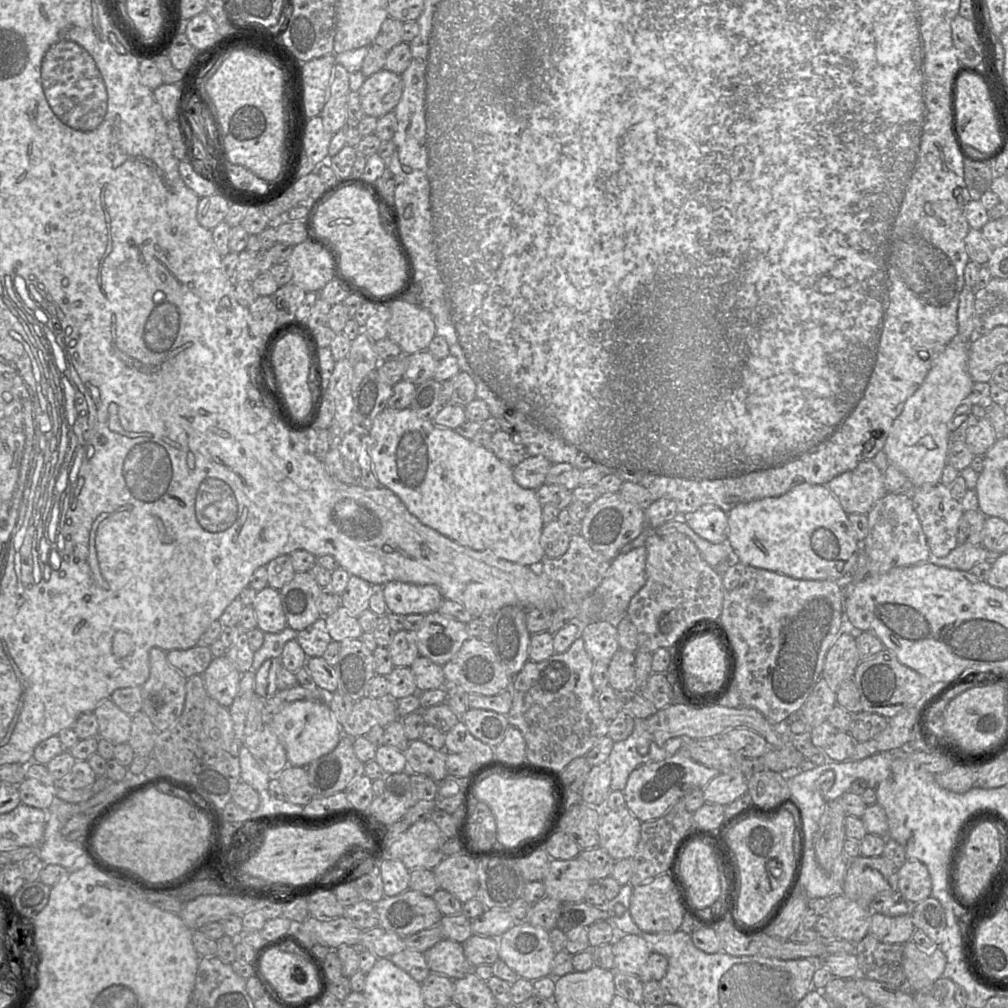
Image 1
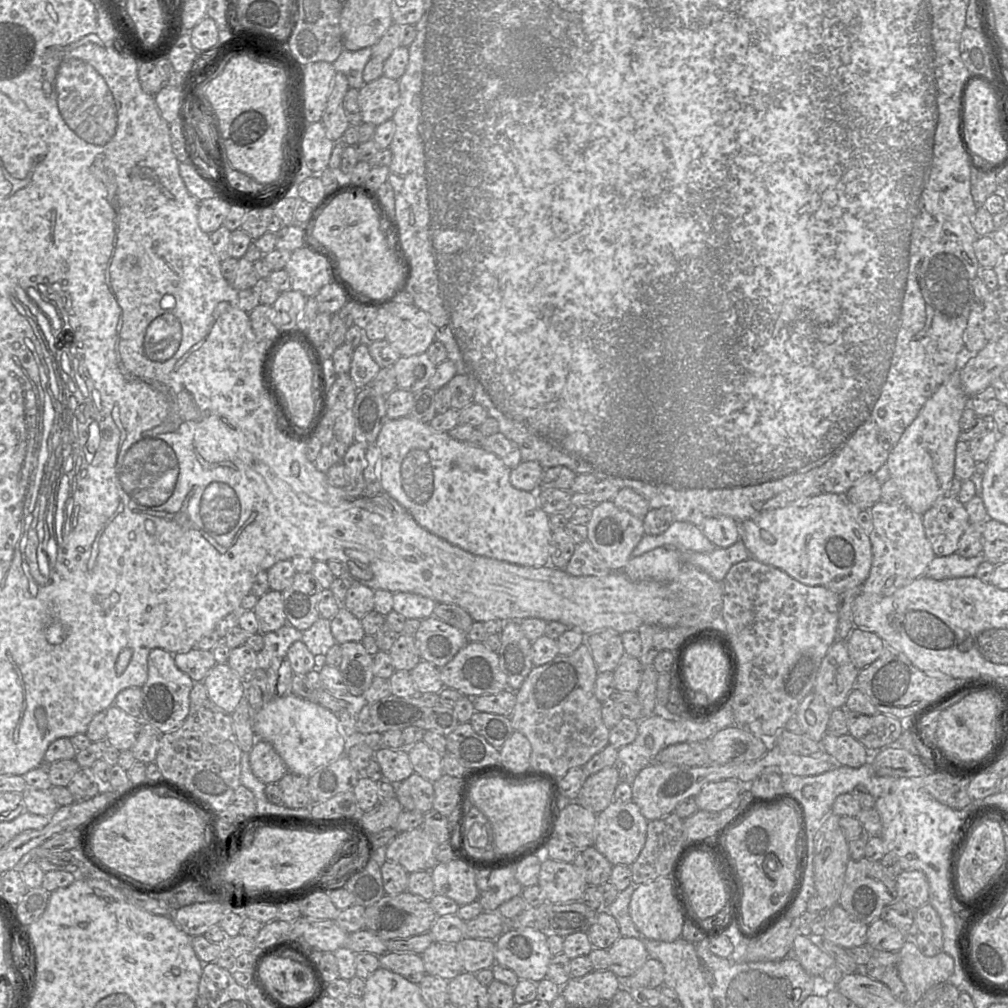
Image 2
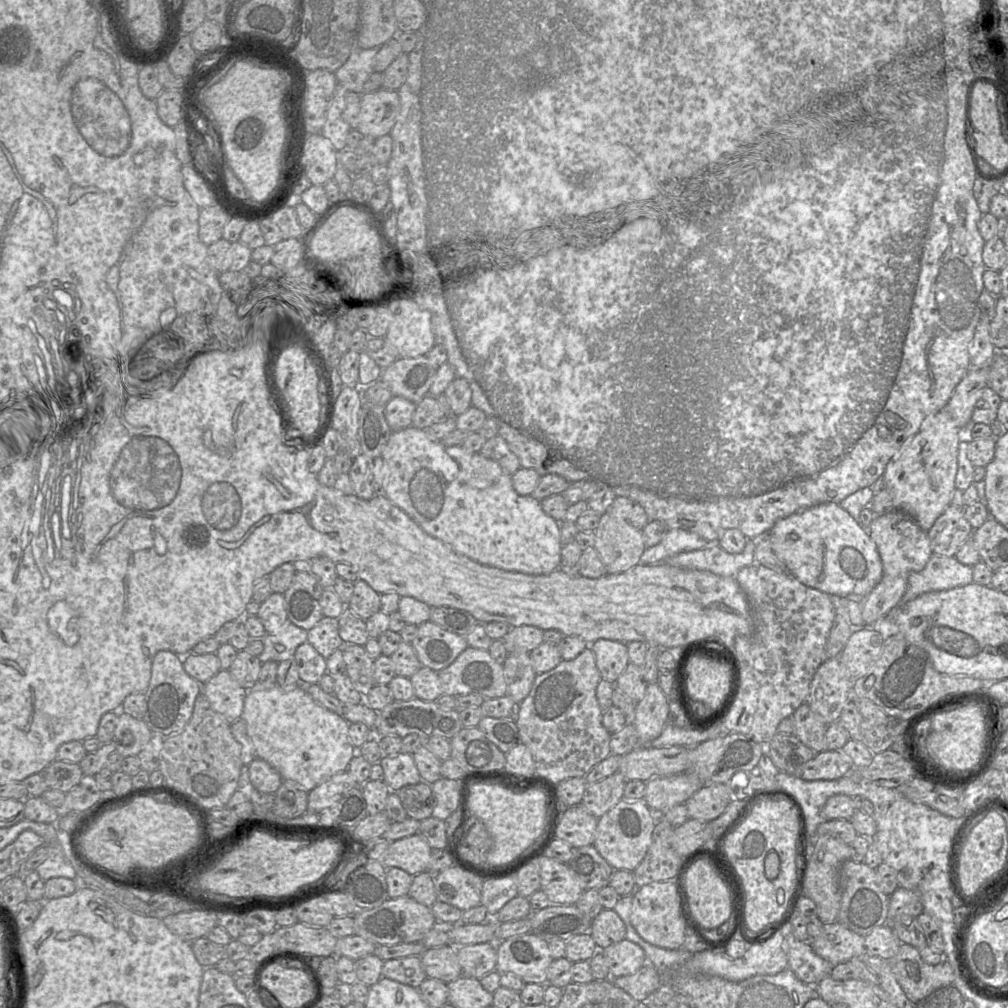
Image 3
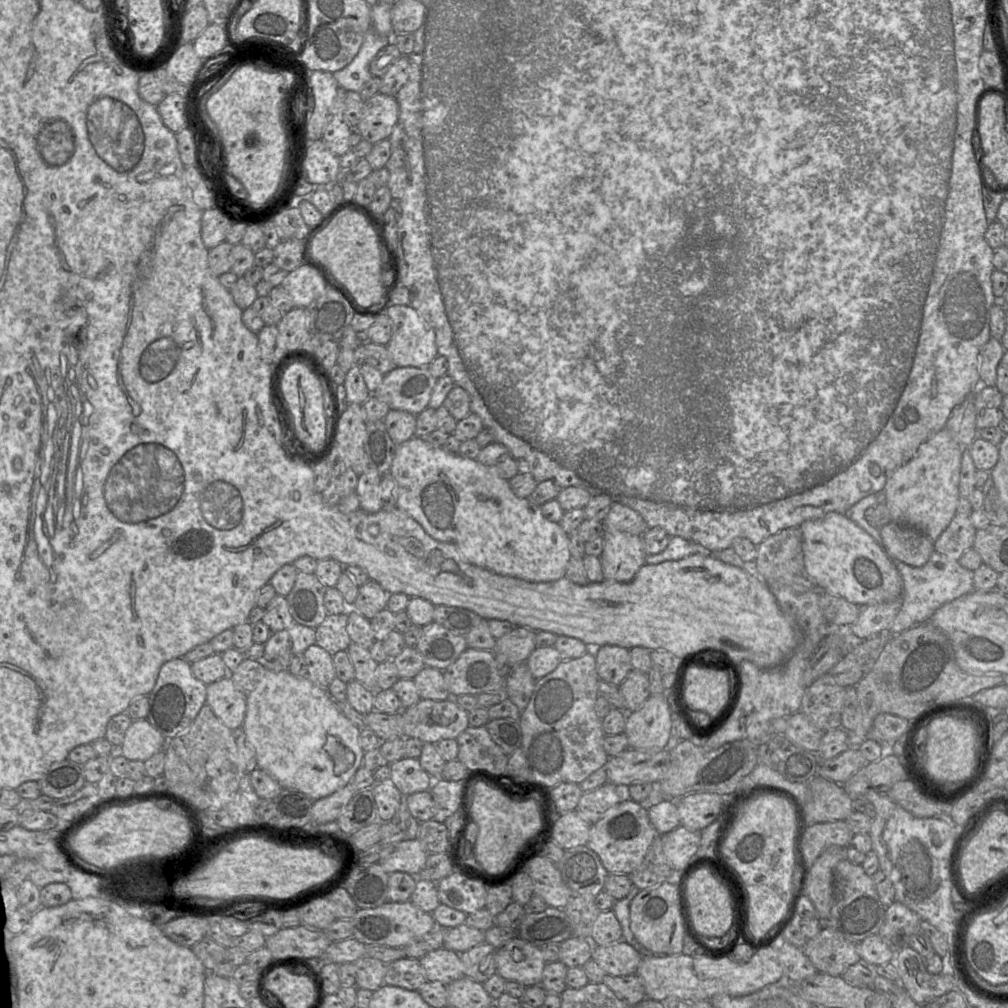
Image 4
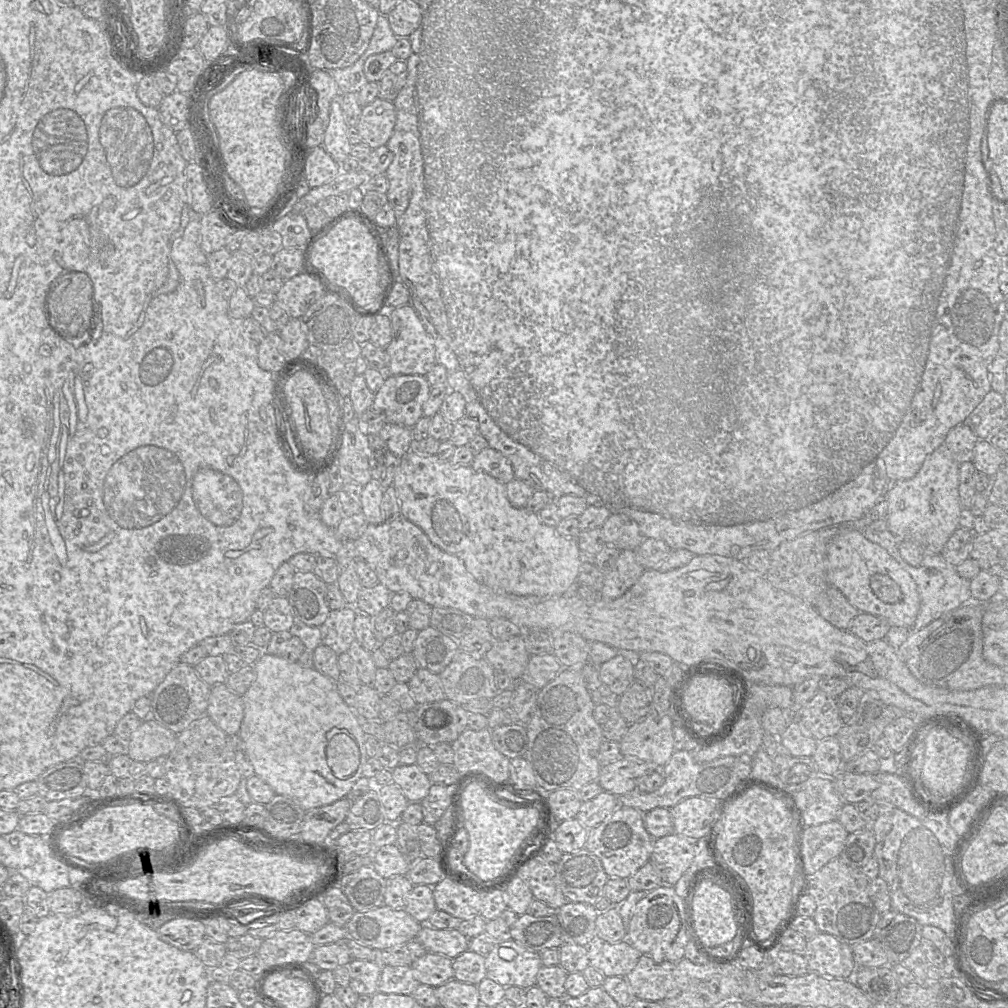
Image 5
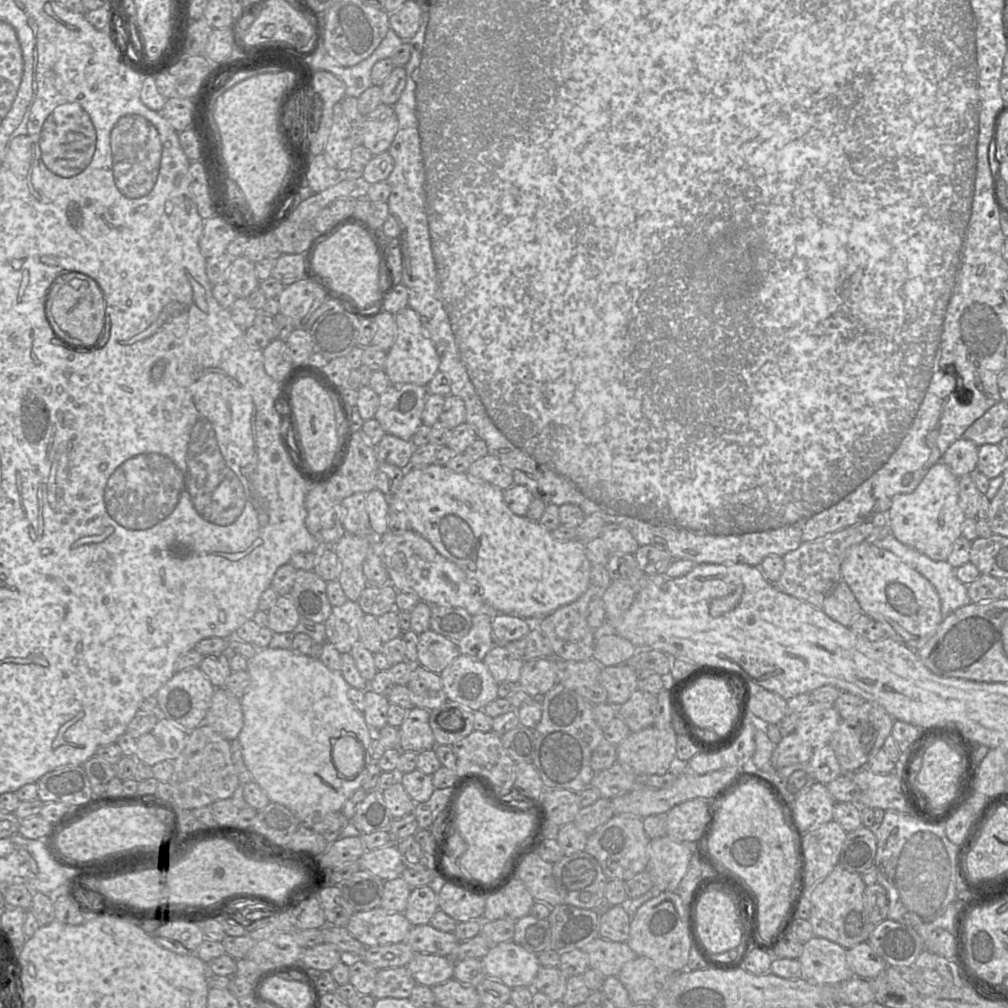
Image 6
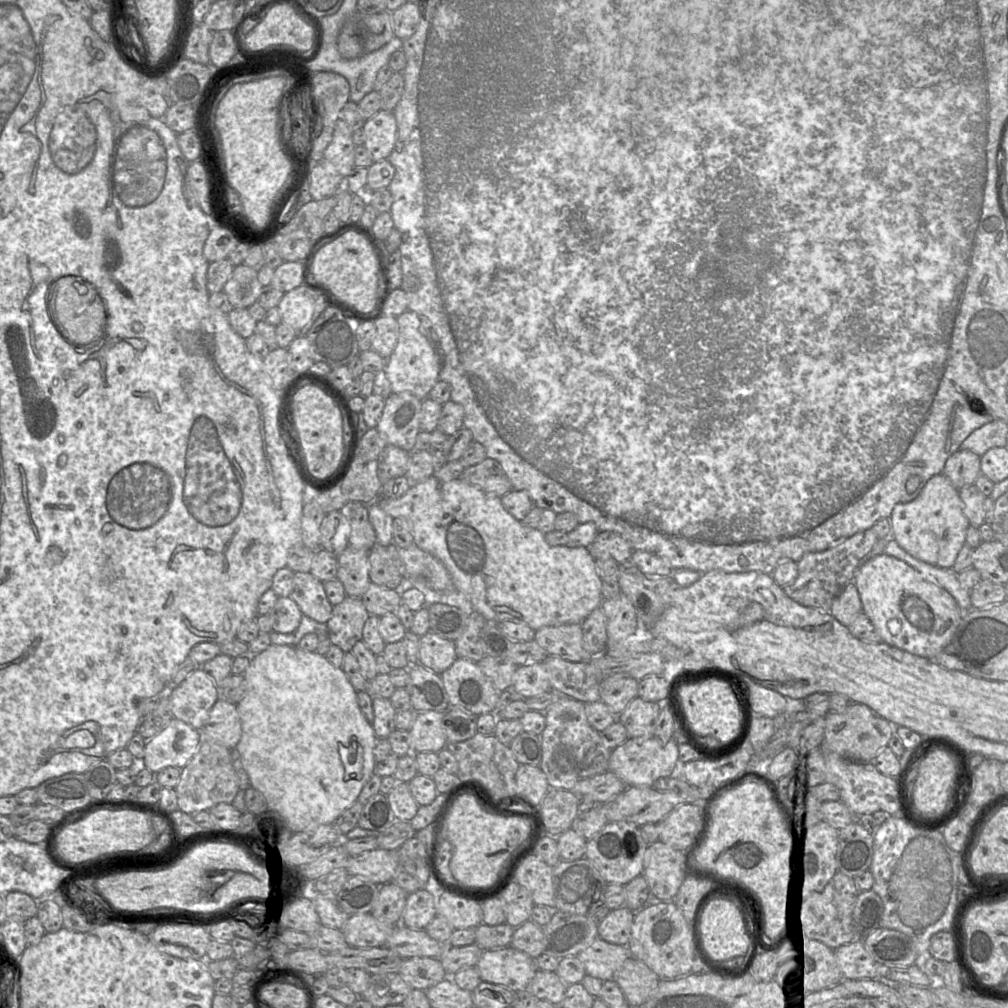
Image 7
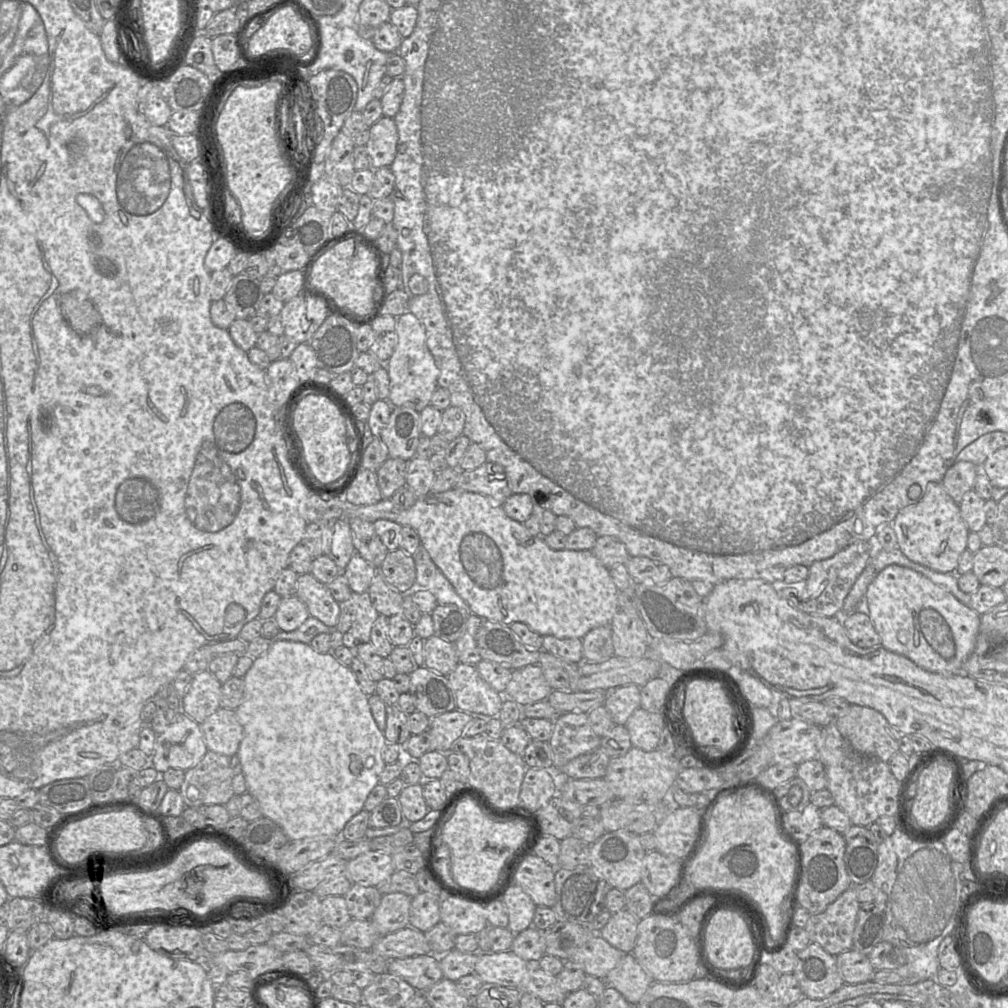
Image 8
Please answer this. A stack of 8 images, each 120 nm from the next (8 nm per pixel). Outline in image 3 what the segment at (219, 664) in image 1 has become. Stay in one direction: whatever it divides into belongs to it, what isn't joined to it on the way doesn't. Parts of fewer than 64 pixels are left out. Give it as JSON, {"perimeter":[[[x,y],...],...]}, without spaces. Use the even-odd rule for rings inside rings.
{"perimeter":[[[221,669],[202,687],[202,694],[208,699],[213,710],[229,723],[241,717],[247,692],[229,670],[224,669]]]}

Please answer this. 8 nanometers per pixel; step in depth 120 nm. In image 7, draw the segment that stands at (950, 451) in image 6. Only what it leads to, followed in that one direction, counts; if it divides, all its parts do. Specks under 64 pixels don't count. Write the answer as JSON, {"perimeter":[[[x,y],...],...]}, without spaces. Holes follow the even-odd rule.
{"perimeter":[[[959,449],[946,461],[943,473],[960,490],[975,483],[981,474],[981,456],[971,450]]]}

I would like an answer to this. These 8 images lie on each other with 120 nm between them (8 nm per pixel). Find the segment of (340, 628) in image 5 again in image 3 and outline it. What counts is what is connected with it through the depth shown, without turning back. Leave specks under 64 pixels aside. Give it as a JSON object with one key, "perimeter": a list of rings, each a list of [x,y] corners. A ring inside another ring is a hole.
{"perimeter":[[[323,616],[307,633],[307,642],[325,659],[345,645],[339,635],[338,618]]]}

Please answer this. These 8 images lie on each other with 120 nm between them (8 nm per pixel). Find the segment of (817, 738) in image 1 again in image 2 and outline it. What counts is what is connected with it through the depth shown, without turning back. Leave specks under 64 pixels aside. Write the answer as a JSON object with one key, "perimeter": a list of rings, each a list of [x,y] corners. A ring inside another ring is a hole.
{"perimeter":[[[849,733],[842,736],[825,734],[821,748],[831,755],[837,764],[859,768],[870,761],[870,752]]]}

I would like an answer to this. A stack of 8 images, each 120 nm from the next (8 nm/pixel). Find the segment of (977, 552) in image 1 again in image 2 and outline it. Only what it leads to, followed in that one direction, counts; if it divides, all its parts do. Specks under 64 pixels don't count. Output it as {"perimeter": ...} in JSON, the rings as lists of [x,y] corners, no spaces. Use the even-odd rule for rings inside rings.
{"perimeter":[[[958,553],[935,556],[924,576],[935,580],[975,576],[983,560],[982,555],[971,558],[965,558]]]}

